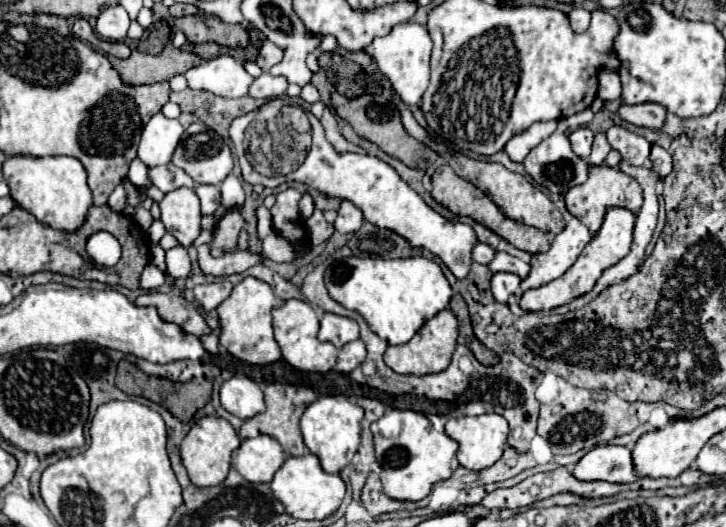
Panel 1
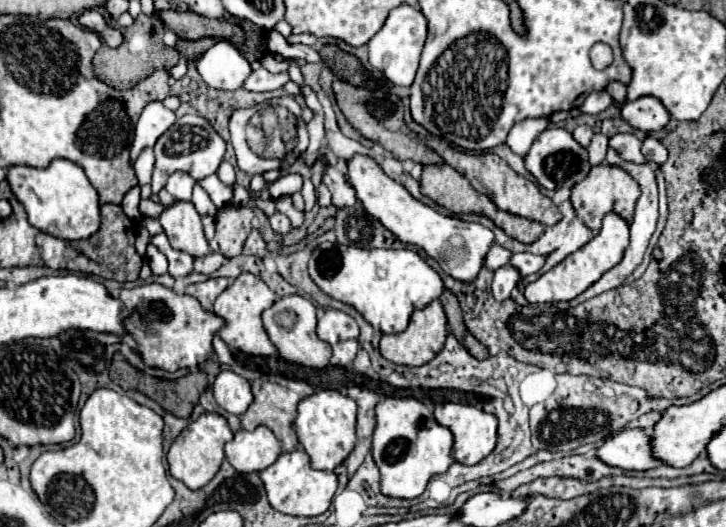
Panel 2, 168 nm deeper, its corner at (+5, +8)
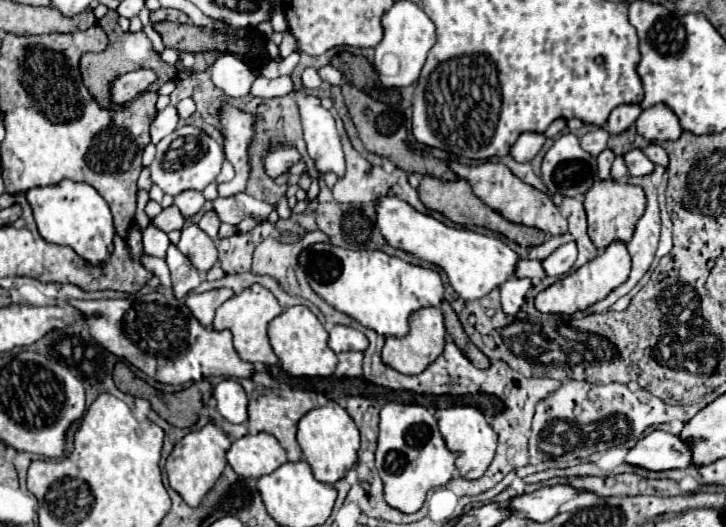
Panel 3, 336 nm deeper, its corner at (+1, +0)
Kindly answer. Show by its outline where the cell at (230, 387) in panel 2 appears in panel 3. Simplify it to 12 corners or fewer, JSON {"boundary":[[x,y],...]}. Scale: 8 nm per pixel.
{"boundary":[[236,379],[214,387],[218,413],[230,423],[248,419],[248,397]]}

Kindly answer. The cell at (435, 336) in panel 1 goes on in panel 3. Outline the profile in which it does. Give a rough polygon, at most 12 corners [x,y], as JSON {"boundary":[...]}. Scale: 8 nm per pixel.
{"boundary":[[440,307],[410,315],[406,337],[386,339],[382,361],[418,375],[442,353]]}

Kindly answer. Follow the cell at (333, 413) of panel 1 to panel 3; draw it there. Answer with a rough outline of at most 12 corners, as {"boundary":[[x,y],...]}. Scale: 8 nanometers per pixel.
{"boundary":[[336,401],[298,421],[314,477],[336,483],[356,463],[360,435]]}

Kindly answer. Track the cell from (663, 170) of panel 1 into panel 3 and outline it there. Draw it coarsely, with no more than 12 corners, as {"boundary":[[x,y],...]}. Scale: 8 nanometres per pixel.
{"boundary":[[650,143],[644,155],[662,167],[668,167],[668,153]]}

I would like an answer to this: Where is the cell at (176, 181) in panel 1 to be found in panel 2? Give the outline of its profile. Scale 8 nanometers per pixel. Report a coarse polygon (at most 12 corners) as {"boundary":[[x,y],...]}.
{"boundary":[[188,173],[170,175],[166,189],[180,201],[190,201],[194,179]]}

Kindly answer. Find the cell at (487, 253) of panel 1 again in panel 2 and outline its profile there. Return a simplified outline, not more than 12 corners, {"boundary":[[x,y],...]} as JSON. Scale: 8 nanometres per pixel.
{"boundary":[[492,245],[486,267],[492,271],[510,265],[512,253]]}

